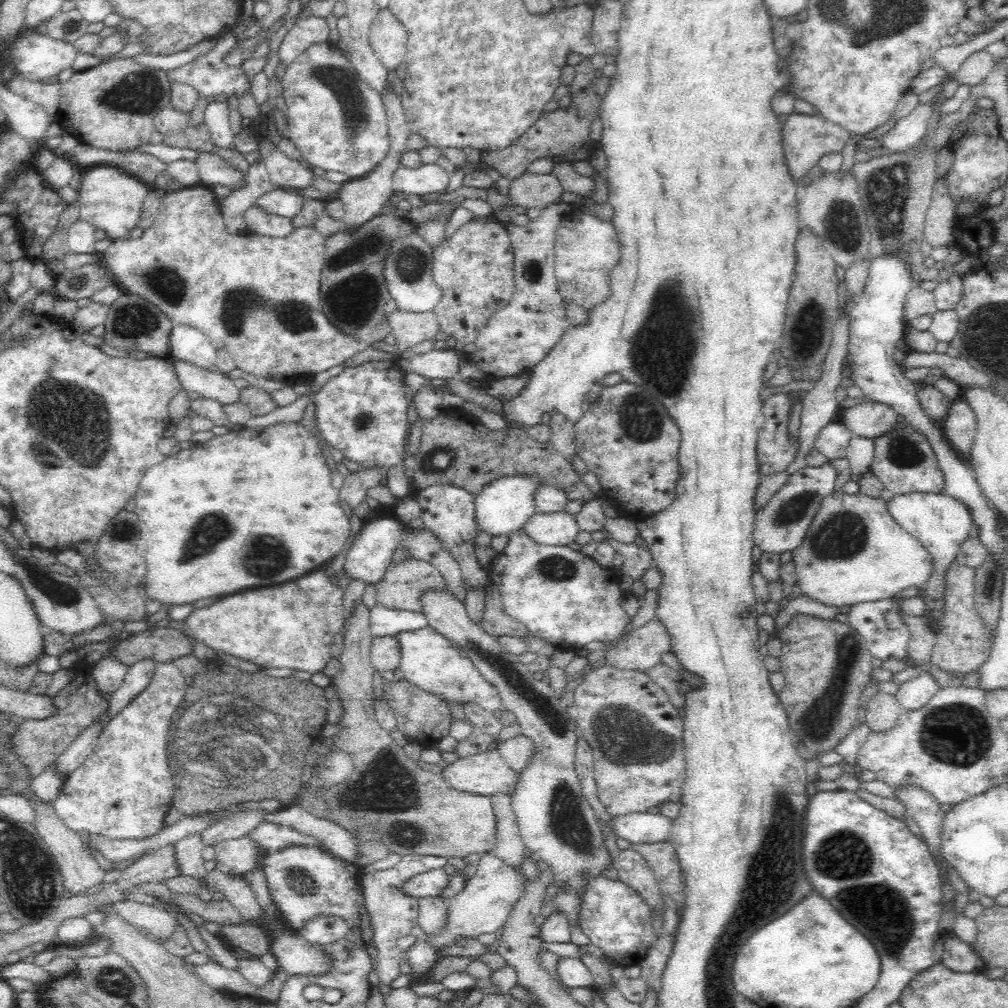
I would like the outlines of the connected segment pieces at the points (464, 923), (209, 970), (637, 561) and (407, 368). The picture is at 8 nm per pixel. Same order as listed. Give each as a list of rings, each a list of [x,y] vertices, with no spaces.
[[[494,852],[481,854],[474,864],[475,874],[468,878],[464,888],[456,896],[448,900],[450,912],[448,912],[448,926],[444,928],[444,932],[440,932],[438,936],[423,936],[436,951],[448,946],[454,940],[477,938],[481,934],[492,933],[503,927],[510,918],[514,904],[522,898],[525,884],[538,880],[540,874],[536,865],[540,864],[540,857],[529,852],[524,854],[520,864],[516,866],[506,864],[505,860]]]
[[[212,962],[202,964],[193,971],[202,980],[202,983],[206,983],[216,990],[226,990],[252,998],[262,997],[259,993],[260,987],[249,984],[239,971],[228,970],[228,968]]]
[[[604,529],[602,531],[607,535],[607,541],[614,547],[616,553],[623,557],[624,565],[620,574],[632,576],[633,579],[642,579],[642,576],[650,568],[658,568],[646,544],[622,543],[612,538],[607,530]]]
[[[432,349],[421,355],[402,356],[397,365],[406,373],[415,372],[426,378],[455,378],[459,371],[460,353],[454,349]]]

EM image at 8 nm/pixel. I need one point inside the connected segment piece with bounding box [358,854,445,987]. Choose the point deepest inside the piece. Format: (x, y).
(392, 915)

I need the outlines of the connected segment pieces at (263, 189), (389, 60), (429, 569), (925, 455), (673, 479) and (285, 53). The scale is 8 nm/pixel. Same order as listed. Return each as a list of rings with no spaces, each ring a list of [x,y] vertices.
[[[260,155],[256,158],[257,160],[249,166],[245,174],[245,184],[239,189],[232,190],[228,198],[220,200],[223,204],[221,214],[224,217],[224,223],[226,223],[226,229],[236,235],[246,229],[244,212],[250,206],[254,206],[263,194],[272,189],[283,188],[270,180],[269,172]]]
[[[380,9],[369,32],[370,46],[386,70],[395,71],[404,61],[407,51],[407,32],[392,12]]]
[[[409,558],[400,562],[392,563],[388,571],[382,576],[382,580],[375,583],[375,600],[384,606],[396,610],[411,610],[423,612],[423,594],[426,591],[449,591],[442,574],[432,565],[420,560]]]
[[[906,422],[888,432],[886,436],[874,438],[875,456],[869,471],[878,478],[884,489],[894,495],[911,494],[940,494],[945,488],[944,475],[936,461],[936,456],[924,436],[915,432]]]
[[[626,381],[614,386],[600,387],[600,396],[582,417],[573,424],[577,457],[588,466],[602,485],[602,495],[613,502],[622,516],[635,523],[645,521],[652,513],[665,511],[678,498],[676,485],[680,480],[680,444],[682,433],[668,409],[657,398],[637,384]]]
[[[306,16],[287,32],[278,49],[279,62],[284,68],[308,47],[328,41],[330,30],[324,21],[316,16]]]

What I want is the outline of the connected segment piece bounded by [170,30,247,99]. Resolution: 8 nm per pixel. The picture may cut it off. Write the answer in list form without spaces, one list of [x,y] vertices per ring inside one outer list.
[[[230,30],[225,31],[208,52],[198,55],[190,62],[173,69],[170,72],[171,80],[188,84],[194,91],[198,92],[198,99],[214,99],[220,94],[226,94],[228,97],[239,95],[247,86],[247,79],[242,72],[242,68],[228,66],[222,61],[222,56],[234,46],[235,42],[236,39],[233,33]]]

